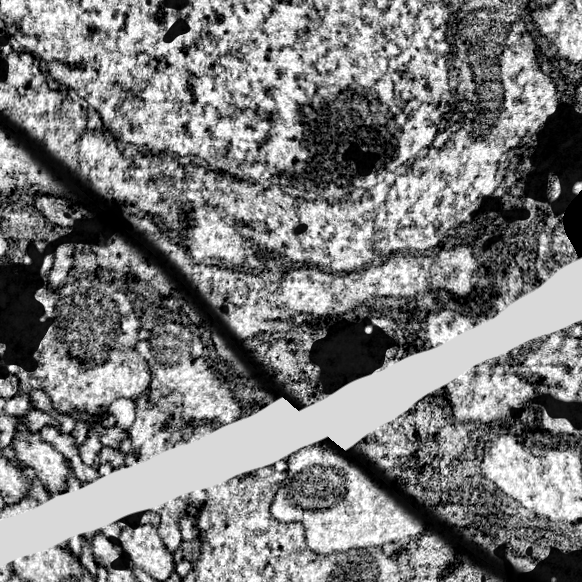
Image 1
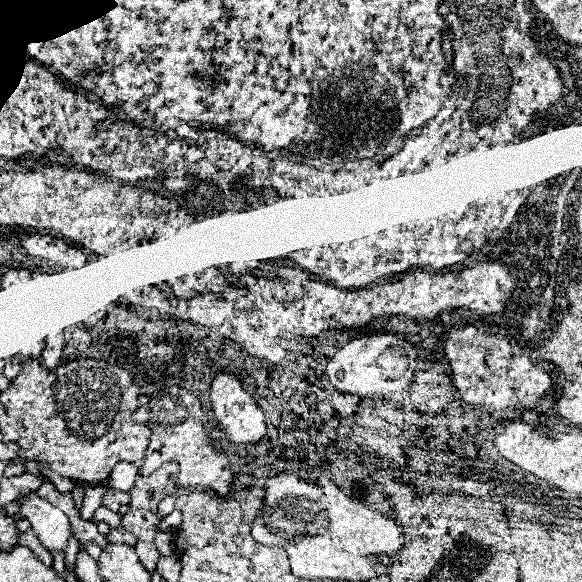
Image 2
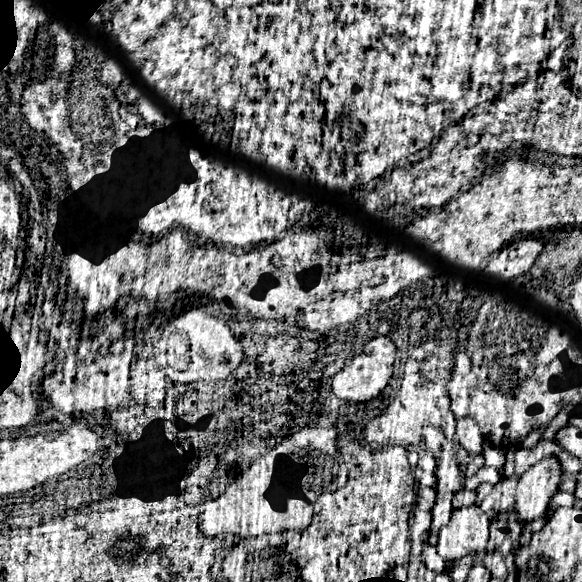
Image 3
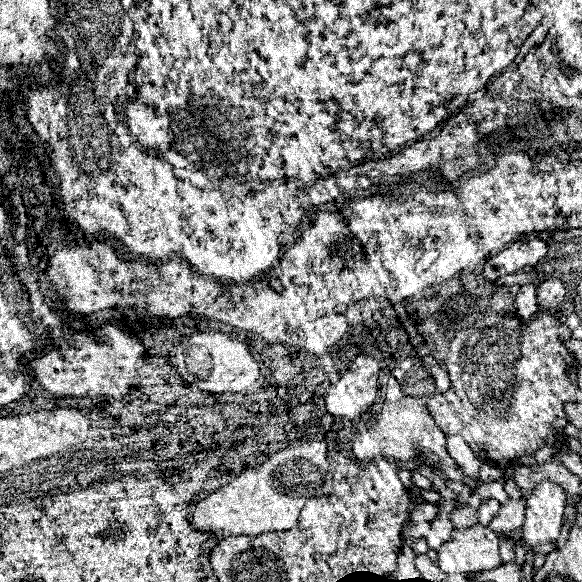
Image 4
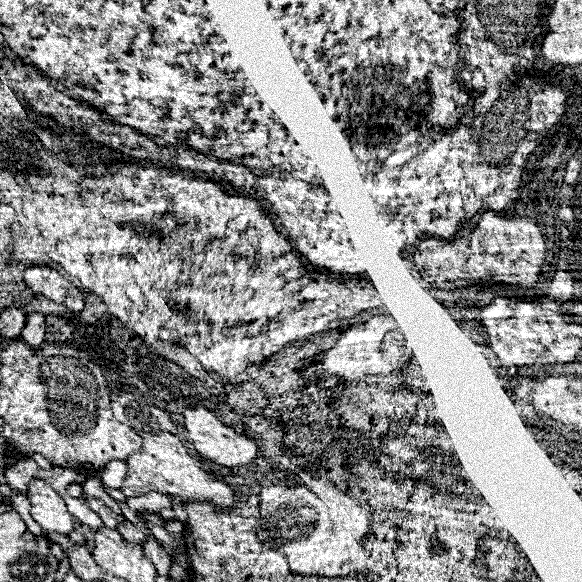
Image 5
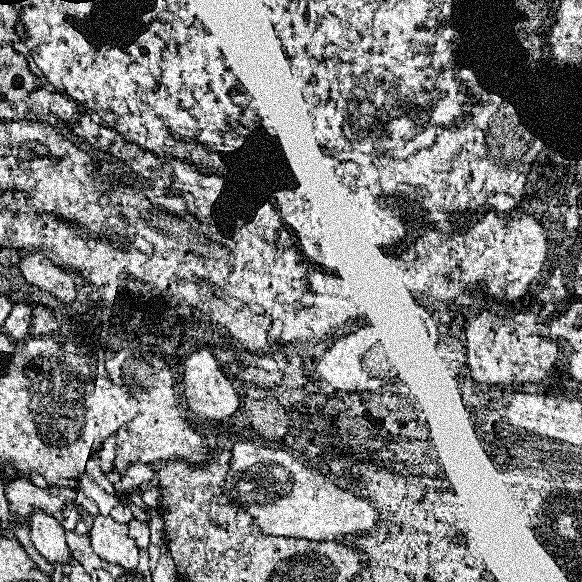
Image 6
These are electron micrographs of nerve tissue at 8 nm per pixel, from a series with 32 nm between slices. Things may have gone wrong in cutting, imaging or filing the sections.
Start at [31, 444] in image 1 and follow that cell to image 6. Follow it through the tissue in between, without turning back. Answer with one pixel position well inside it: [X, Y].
[48, 536]

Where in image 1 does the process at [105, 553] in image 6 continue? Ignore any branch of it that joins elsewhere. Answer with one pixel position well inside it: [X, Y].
[142, 546]

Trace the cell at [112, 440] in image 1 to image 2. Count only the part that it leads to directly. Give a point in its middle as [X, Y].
[114, 500]

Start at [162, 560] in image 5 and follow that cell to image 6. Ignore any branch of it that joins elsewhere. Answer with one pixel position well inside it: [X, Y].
[140, 532]

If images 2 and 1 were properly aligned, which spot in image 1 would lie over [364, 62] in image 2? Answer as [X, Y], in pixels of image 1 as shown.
[367, 89]

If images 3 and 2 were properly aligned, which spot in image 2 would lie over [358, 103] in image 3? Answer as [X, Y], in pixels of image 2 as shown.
[199, 57]

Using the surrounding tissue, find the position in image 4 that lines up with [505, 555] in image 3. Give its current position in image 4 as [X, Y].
[519, 573]

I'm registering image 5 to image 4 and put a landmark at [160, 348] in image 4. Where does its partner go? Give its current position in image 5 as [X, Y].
[462, 313]

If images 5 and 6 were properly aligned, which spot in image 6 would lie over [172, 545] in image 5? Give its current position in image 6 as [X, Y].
[150, 513]

